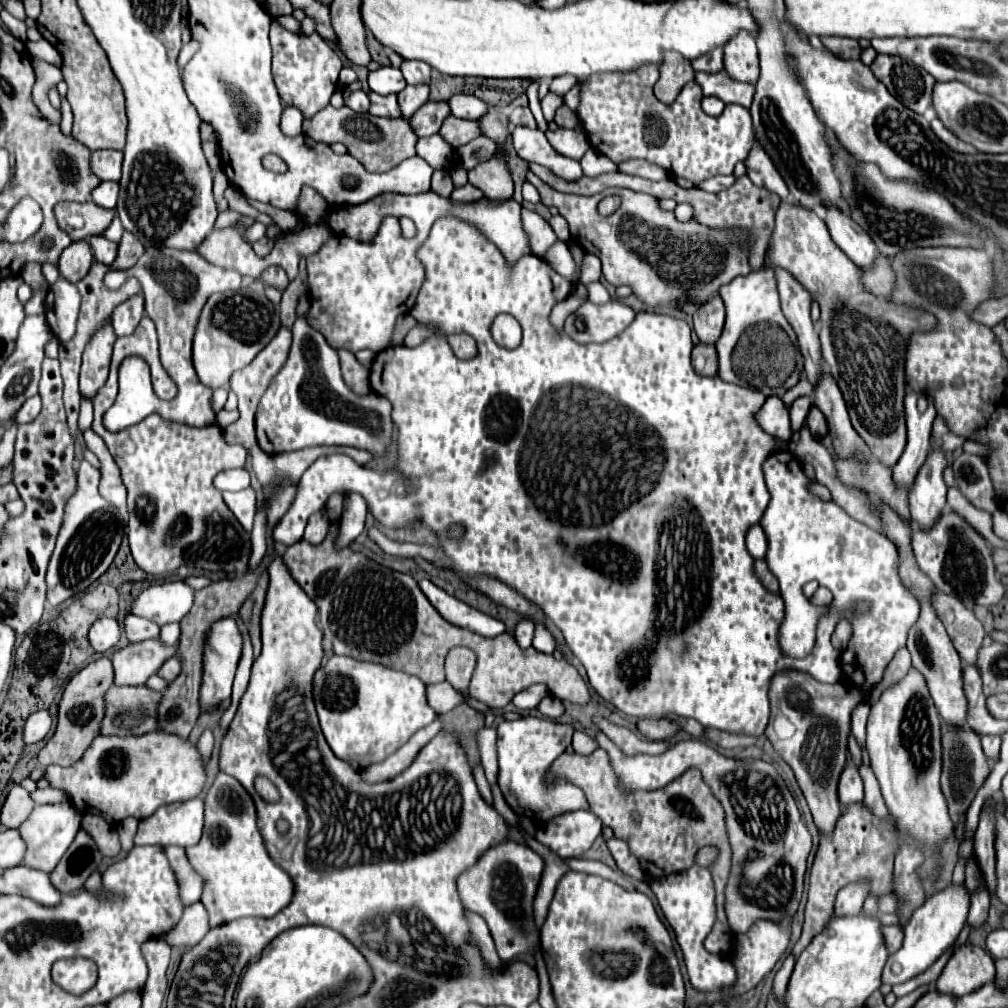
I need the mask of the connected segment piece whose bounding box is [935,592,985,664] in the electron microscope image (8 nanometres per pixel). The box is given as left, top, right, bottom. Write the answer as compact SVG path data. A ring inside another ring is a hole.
M943 592L935 596L935 608L963 662L975 664L977 652L985 636L983 624L977 620L975 612L963 606L961 600L953 596L945 596Z

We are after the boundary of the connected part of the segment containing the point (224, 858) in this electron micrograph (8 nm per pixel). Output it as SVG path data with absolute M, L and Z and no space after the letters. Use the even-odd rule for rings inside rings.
M219 772L213 786L207 790L205 796L205 826L199 844L185 848L187 860L193 870L203 878L203 896L201 902L209 914L209 926L221 926L241 916L275 916L277 910L283 910L285 904L291 900L289 890L293 890L293 882L287 872L283 872L273 860L269 858L261 834L257 830L257 812L253 806L251 796L245 788L229 774Z

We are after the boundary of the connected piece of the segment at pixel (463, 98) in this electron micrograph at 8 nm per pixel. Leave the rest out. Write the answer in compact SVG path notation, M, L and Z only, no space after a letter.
M455 94L447 100L447 104L453 116L467 118L467 120L477 120L487 110L487 104L483 100L467 94Z

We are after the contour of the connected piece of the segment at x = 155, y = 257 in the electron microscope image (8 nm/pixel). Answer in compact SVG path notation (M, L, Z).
M155 246L147 248L141 254L141 258L131 268L131 272L133 276L137 276L143 288L145 312L157 326L161 364L179 388L179 396L175 400L161 402L159 406L153 406L151 412L161 414L163 420L197 426L197 428L213 424L213 418L215 418L213 408L211 408L213 390L199 382L199 376L191 362L191 340L193 340L195 326L207 298L213 292L237 290L241 284L241 274L237 270L227 270L227 268L209 264L195 250L189 252L189 250L155 248Z

